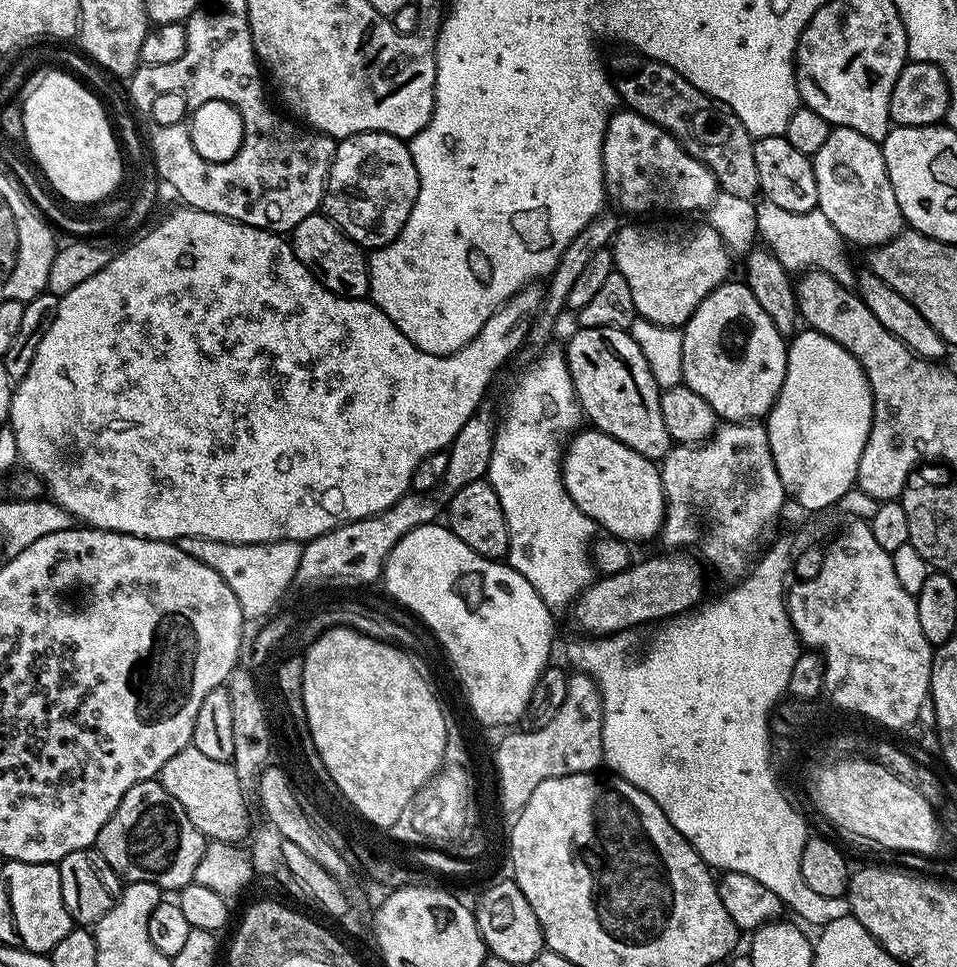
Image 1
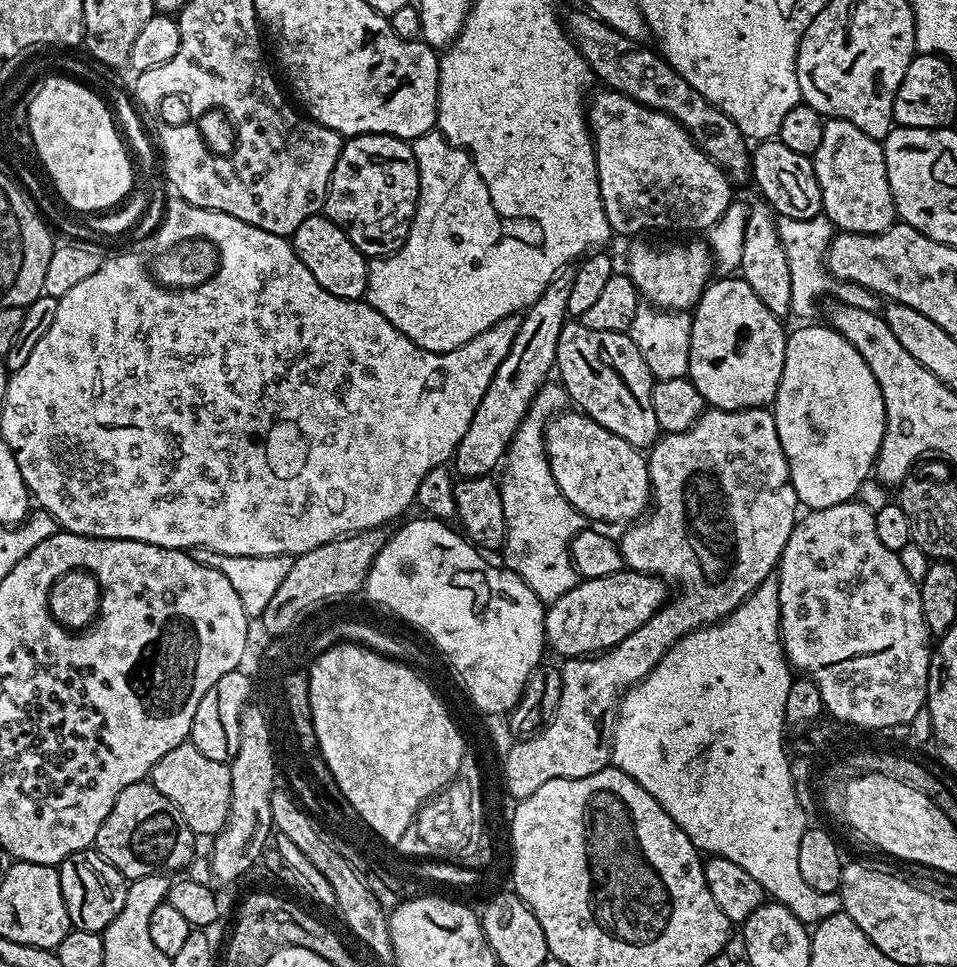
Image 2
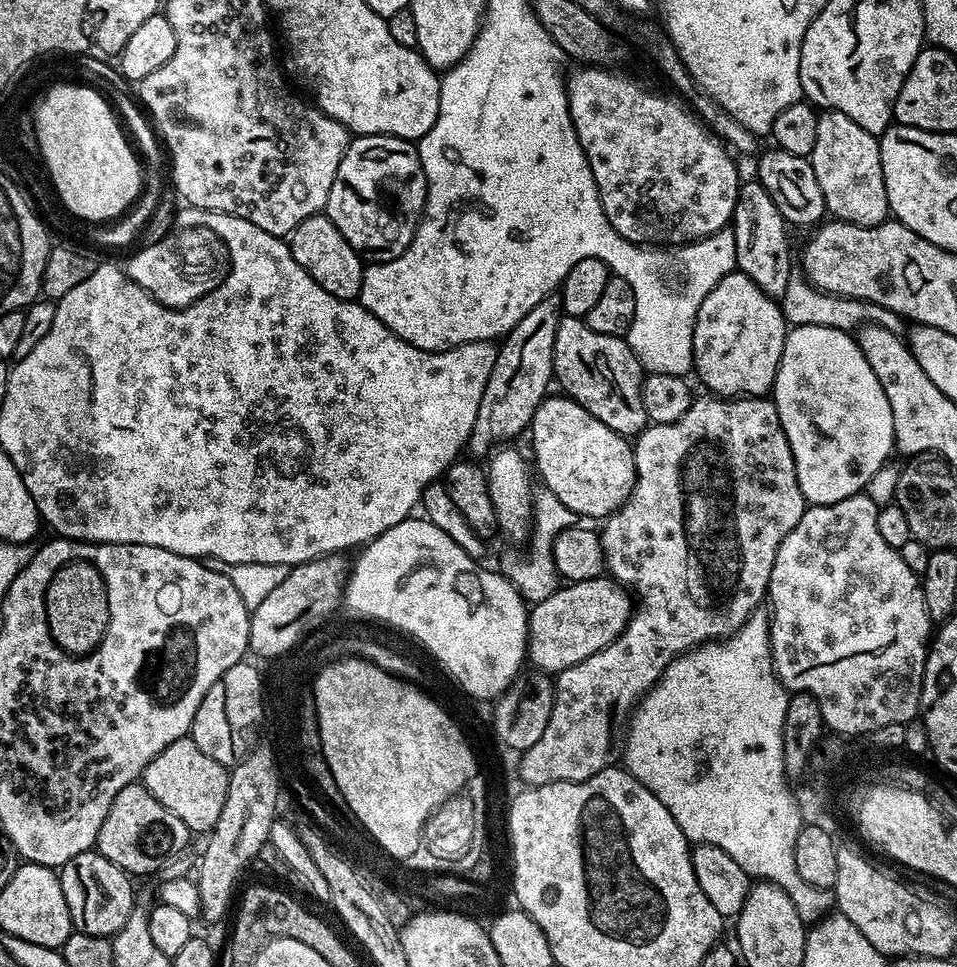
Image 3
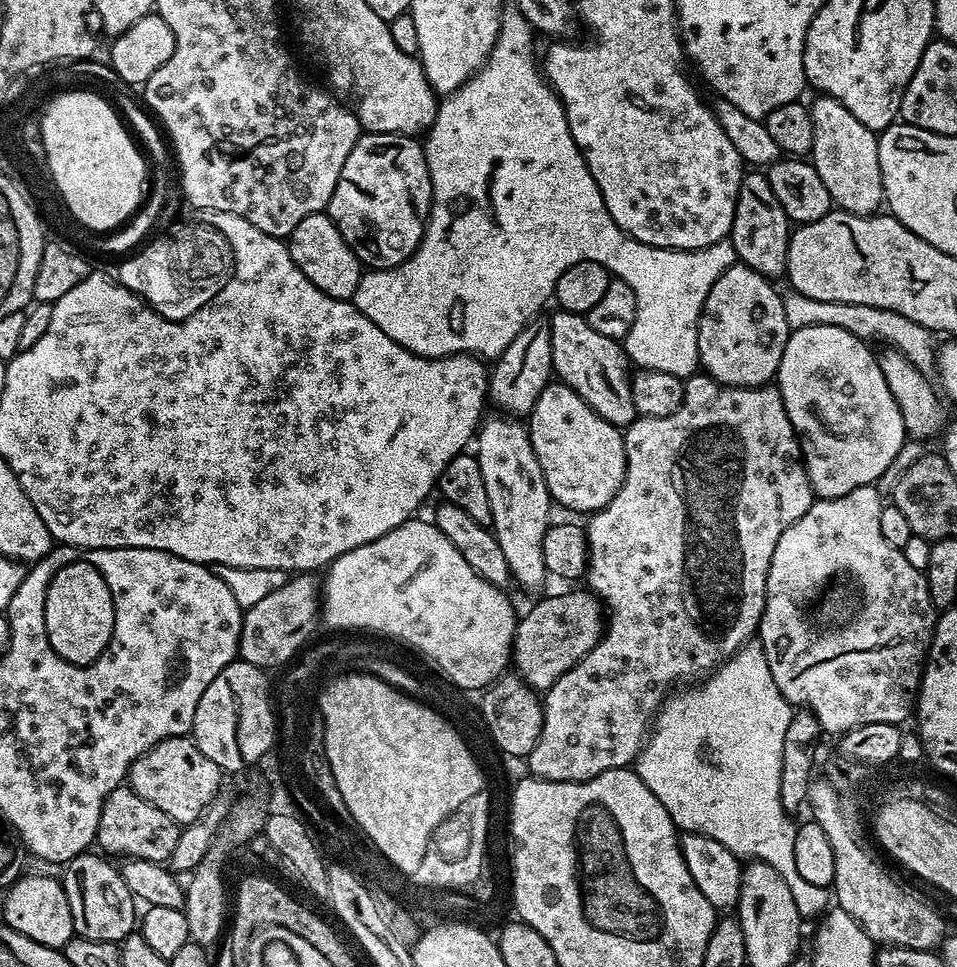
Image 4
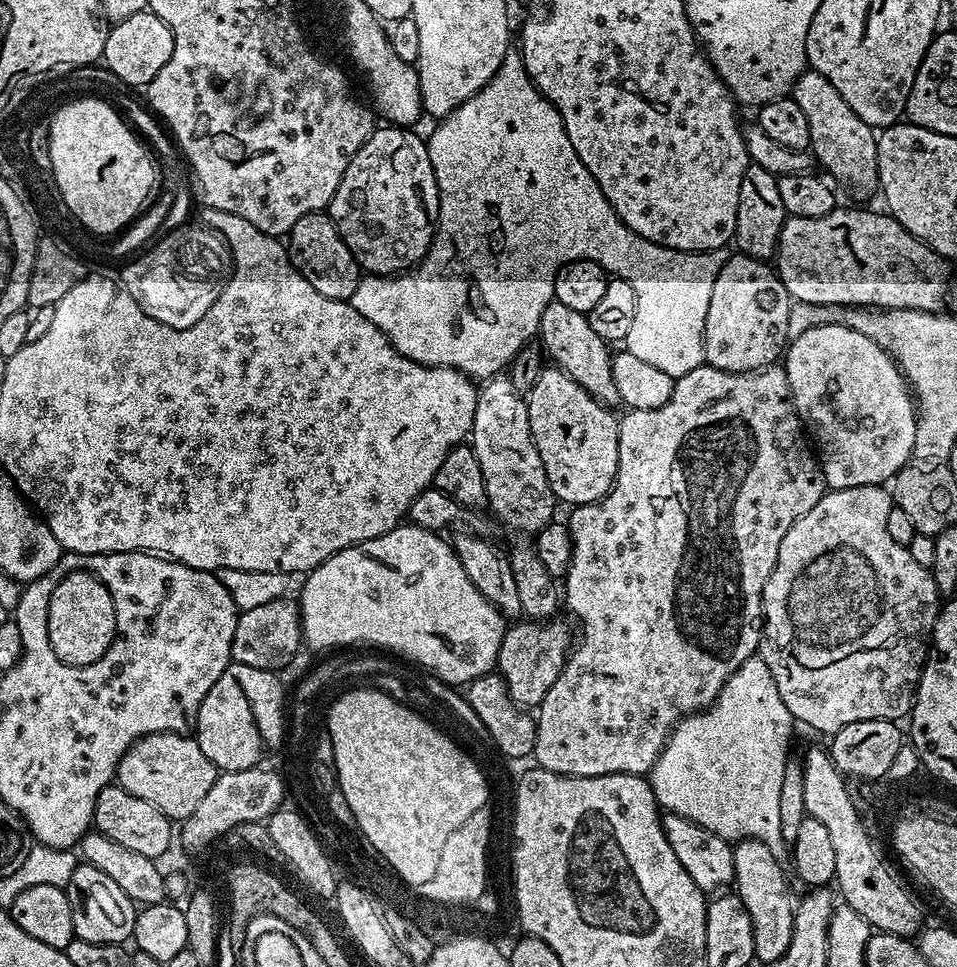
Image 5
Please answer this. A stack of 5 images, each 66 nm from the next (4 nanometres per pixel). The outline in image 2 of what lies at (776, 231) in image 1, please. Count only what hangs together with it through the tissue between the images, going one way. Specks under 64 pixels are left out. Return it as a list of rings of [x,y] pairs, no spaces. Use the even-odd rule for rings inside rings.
[[[821,214],[810,219],[790,219],[783,216],[777,219],[777,228],[786,252],[786,262],[790,267],[791,315],[793,317],[798,316],[804,319],[801,320],[804,322],[811,321],[818,310],[818,302],[829,292],[832,284],[834,285],[832,292],[837,296],[835,299],[839,303],[873,310],[881,307],[881,297],[875,292],[845,280],[836,280],[834,283],[833,277],[828,275],[826,265],[828,248],[836,233],[836,227],[828,216]]]

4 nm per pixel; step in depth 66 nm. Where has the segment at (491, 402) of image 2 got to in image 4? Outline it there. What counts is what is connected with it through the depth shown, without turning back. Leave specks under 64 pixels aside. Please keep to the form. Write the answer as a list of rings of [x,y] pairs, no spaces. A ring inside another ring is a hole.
[[[547,319],[531,320],[506,346],[506,350],[495,361],[490,372],[488,391],[491,403],[496,403],[501,413],[518,414],[516,412],[531,413],[534,402],[538,402],[538,394],[553,379],[552,347],[550,346],[551,323]]]

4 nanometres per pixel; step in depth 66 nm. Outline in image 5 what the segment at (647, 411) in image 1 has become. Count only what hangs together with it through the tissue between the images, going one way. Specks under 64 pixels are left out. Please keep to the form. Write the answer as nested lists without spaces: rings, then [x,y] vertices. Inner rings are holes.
[[[553,299],[552,303],[542,310],[538,340],[544,343],[543,351],[553,356],[555,367],[565,372],[582,390],[586,390],[599,404],[616,406],[620,404],[618,386],[614,386],[612,373],[613,353],[608,352],[609,341],[598,338],[594,334],[585,313],[570,310],[570,306],[562,306],[562,302]]]

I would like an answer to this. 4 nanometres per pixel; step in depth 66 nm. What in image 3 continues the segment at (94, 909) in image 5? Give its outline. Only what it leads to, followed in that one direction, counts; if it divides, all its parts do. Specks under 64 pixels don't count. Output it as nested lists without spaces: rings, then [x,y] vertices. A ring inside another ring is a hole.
[[[98,851],[74,854],[58,870],[62,894],[66,894],[66,906],[70,906],[73,929],[91,936],[113,937],[130,918],[134,907],[129,873],[122,871]]]

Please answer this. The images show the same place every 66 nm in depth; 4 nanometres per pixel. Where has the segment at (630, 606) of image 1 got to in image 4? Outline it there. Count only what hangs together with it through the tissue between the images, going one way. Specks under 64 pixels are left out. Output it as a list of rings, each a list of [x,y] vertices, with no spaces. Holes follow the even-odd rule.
[[[591,591],[560,592],[540,600],[528,613],[516,622],[516,633],[512,643],[511,663],[515,671],[530,687],[547,690],[566,674],[600,641],[606,627],[602,619],[602,604]]]

